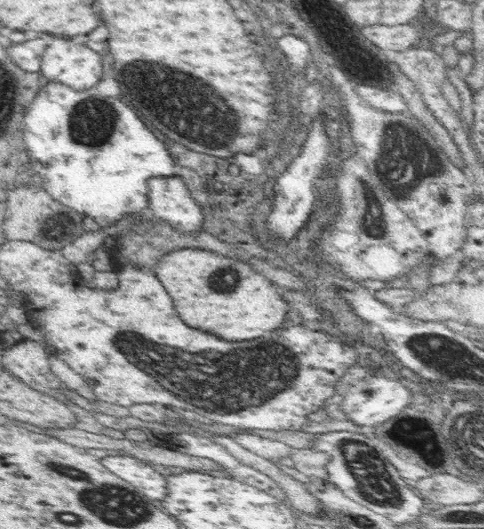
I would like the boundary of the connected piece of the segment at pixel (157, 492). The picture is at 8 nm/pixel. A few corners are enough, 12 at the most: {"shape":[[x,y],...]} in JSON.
{"shape":[[113,452],[100,462],[153,500],[169,492],[165,474]]}

